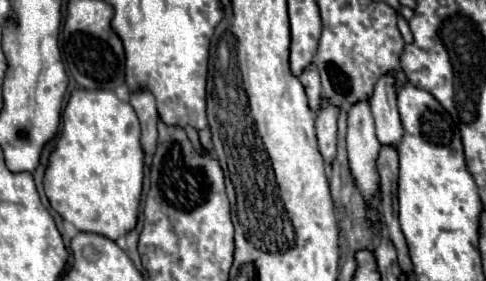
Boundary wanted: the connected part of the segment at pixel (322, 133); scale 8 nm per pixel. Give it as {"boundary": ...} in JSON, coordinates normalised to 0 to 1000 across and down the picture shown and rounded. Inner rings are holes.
{"boundary":[[[673,370],[648,413],[652,520],[673,591],[689,569],[693,548],[693,399],[698,399],[693,384]]]}

